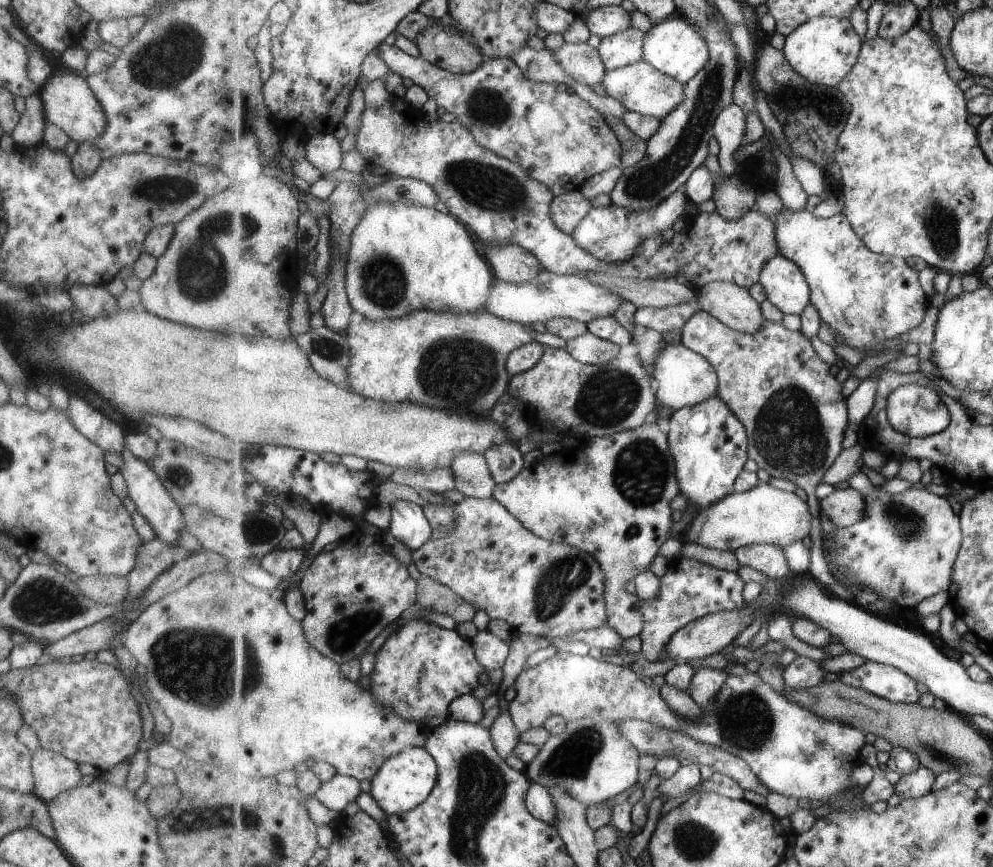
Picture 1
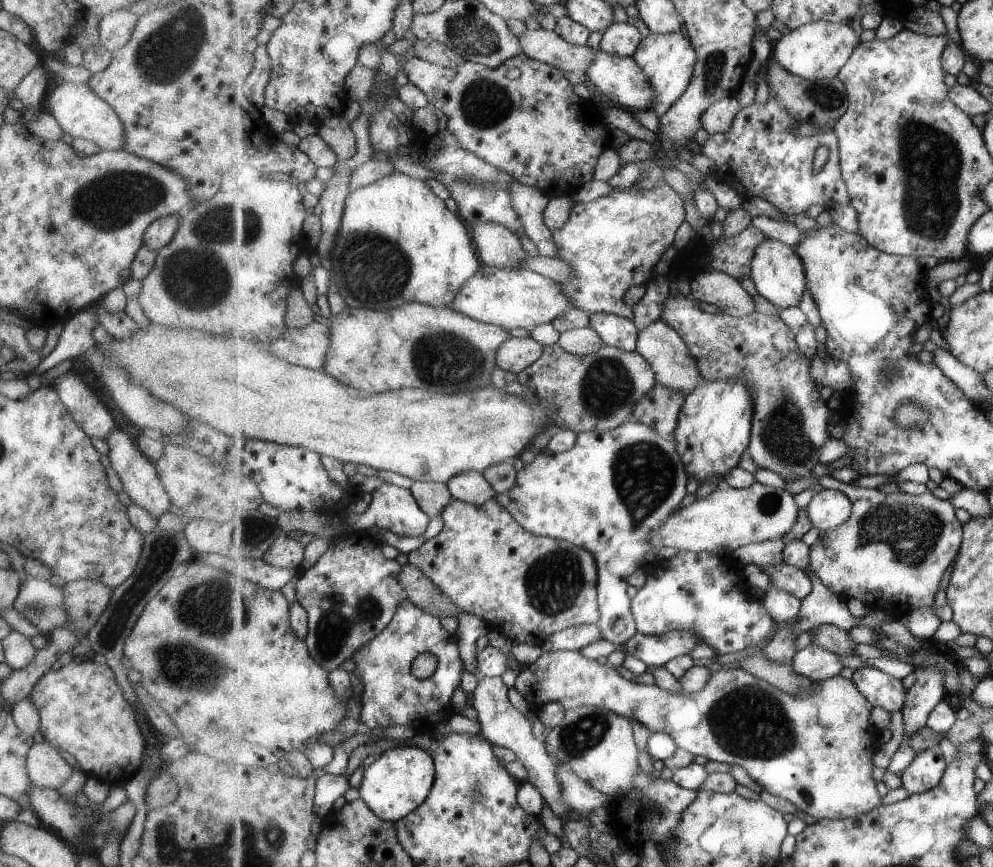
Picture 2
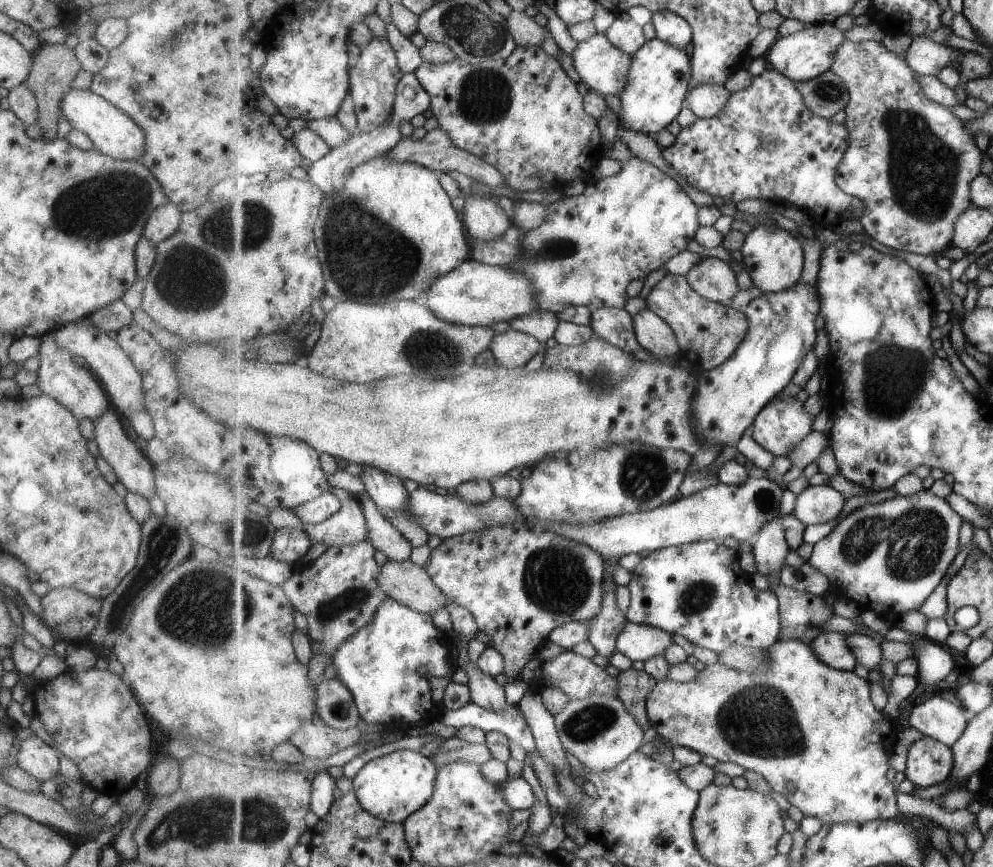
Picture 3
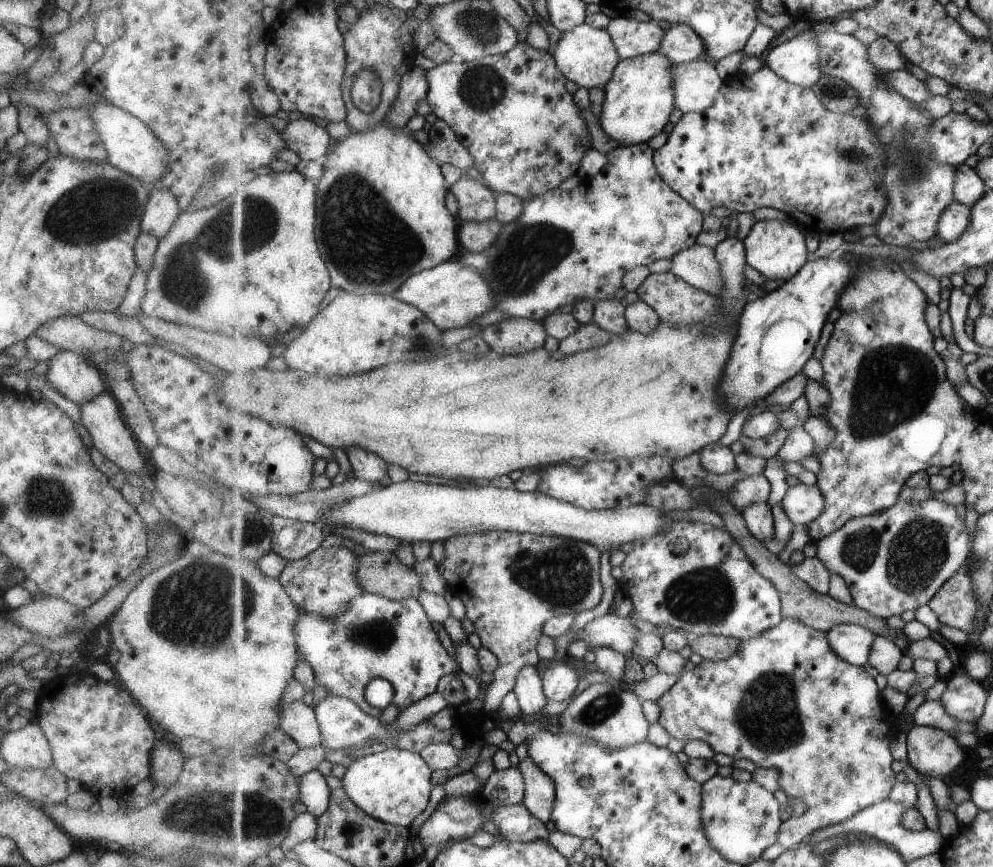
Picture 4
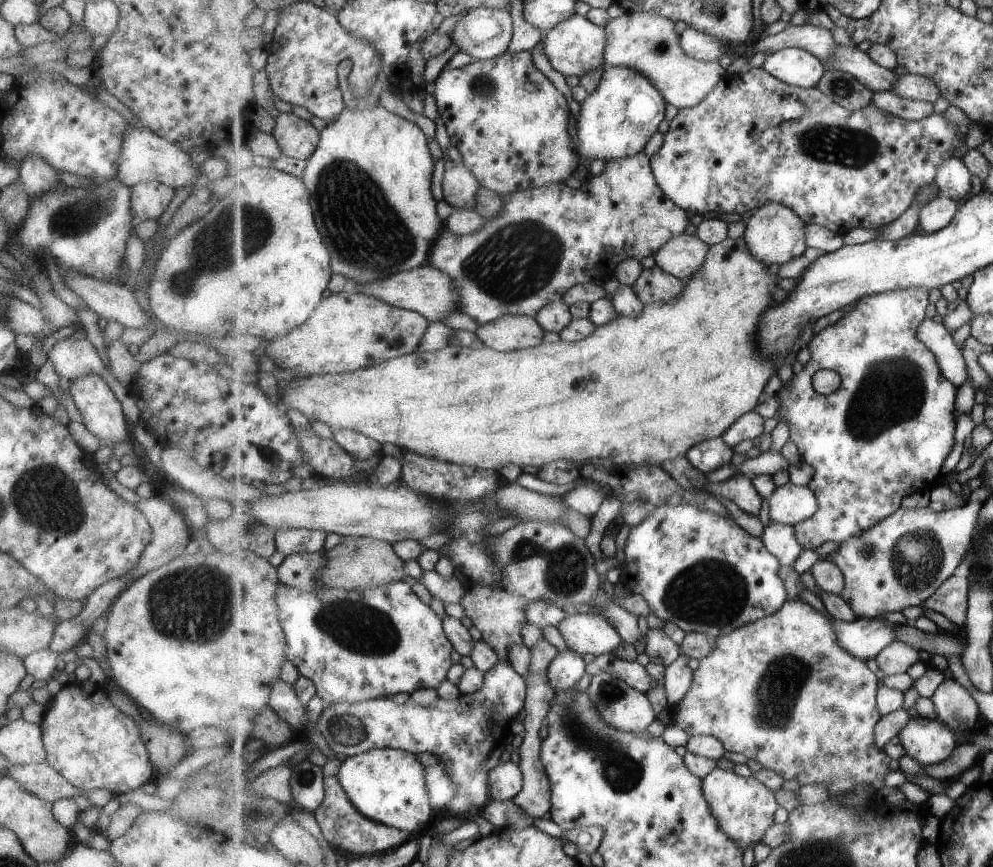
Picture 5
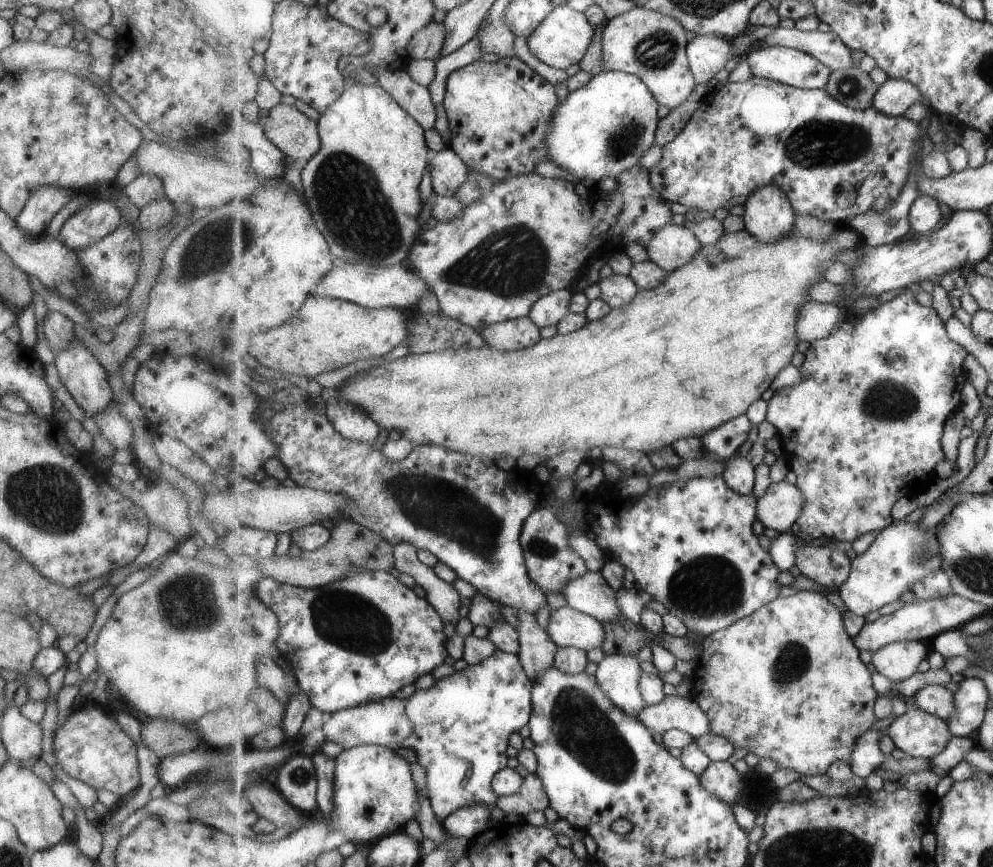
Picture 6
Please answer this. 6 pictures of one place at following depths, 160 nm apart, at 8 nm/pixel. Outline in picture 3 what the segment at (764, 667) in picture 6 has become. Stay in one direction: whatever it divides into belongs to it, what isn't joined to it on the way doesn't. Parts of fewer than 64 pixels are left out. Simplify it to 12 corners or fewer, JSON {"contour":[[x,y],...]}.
{"contour":[[803,641],[658,681],[673,746],[822,825],[899,816],[899,730]]}

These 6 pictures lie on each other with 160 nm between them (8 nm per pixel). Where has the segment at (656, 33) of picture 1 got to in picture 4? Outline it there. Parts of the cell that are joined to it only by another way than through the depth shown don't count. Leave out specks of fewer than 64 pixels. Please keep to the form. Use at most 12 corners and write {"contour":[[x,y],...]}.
{"contour":[[660,50],[622,59],[598,118],[624,147],[663,132],[677,108]]}

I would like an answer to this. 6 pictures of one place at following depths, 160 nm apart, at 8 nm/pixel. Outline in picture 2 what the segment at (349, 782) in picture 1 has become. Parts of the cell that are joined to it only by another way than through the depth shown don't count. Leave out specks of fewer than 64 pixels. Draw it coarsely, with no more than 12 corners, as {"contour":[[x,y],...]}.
{"contour":[[321,774],[316,814],[322,820],[345,796],[347,775]]}

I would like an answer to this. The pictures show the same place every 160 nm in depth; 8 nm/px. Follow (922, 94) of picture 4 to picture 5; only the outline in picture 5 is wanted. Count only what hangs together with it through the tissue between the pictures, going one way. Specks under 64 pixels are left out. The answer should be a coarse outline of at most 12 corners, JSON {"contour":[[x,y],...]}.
{"contour":[[839,45],[825,63],[856,76],[874,92],[893,91],[895,71],[864,51]]}

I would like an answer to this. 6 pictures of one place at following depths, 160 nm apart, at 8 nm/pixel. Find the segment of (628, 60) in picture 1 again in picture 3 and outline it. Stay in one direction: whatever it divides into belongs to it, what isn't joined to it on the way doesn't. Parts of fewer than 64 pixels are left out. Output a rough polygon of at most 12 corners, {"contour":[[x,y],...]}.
{"contour":[[616,16],[605,33],[619,50],[634,55],[648,41],[643,26]]}

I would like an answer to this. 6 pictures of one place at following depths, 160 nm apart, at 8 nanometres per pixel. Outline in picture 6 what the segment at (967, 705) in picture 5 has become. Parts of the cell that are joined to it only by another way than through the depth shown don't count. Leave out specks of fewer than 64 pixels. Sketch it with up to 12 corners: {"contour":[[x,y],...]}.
{"contour":[[923,686],[918,709],[945,721],[955,716],[955,693],[947,686]]}

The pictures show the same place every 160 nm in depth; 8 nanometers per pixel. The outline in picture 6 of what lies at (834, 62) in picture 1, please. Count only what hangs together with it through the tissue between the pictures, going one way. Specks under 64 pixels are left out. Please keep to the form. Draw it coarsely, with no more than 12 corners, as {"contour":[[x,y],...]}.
{"contour":[[790,47],[746,53],[752,75],[825,89],[834,72]]}

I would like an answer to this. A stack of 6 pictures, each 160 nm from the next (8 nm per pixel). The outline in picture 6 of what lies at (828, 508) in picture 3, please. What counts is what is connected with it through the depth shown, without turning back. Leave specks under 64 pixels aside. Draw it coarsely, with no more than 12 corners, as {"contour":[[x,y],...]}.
{"contour":[[789,482],[758,499],[757,520],[777,534],[792,531],[805,498]]}

